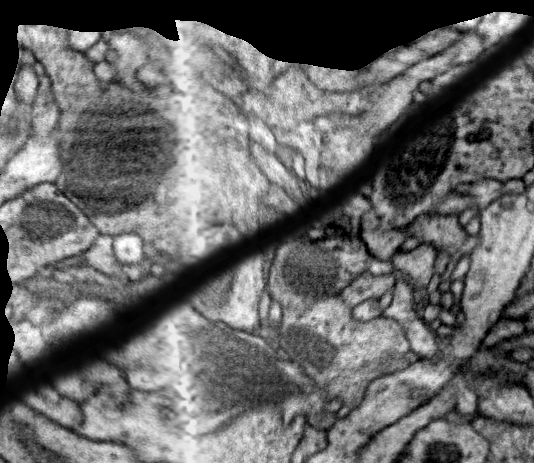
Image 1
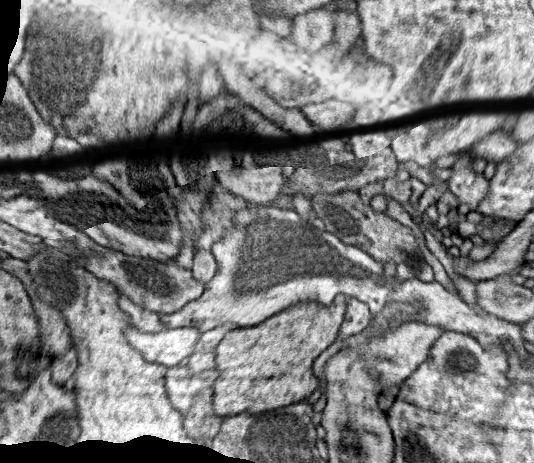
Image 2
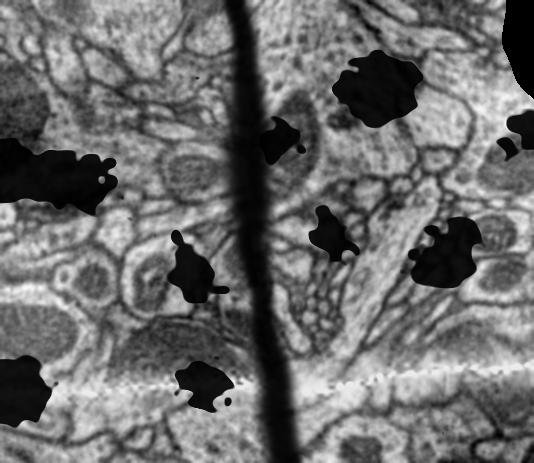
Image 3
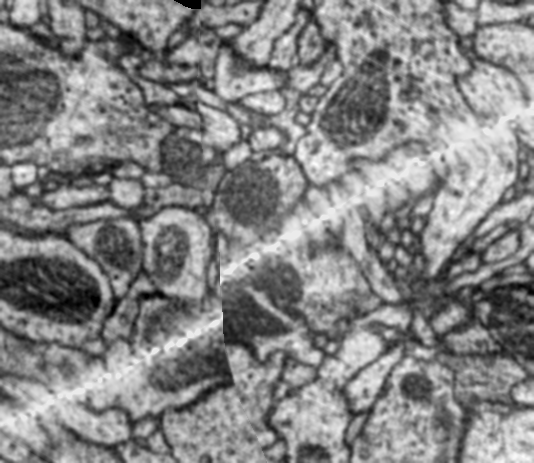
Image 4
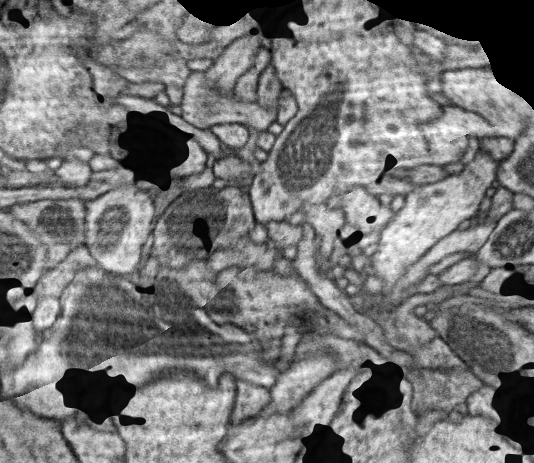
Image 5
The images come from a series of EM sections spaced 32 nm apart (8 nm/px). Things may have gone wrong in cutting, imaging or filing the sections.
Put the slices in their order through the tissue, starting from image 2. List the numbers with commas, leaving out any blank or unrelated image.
2, 5, 4, 1, 3

